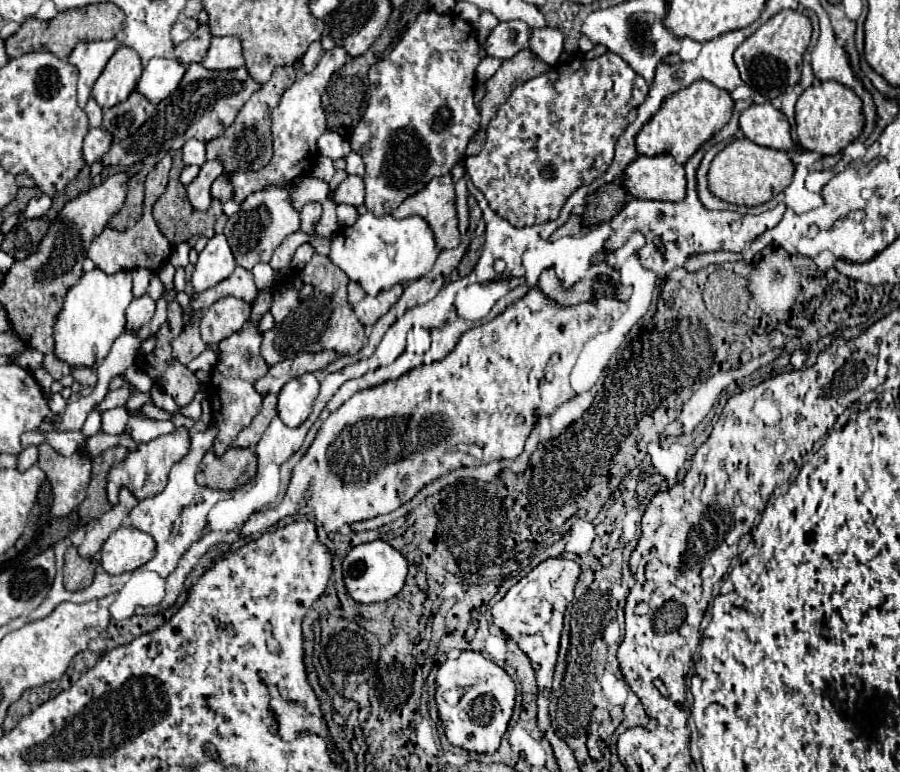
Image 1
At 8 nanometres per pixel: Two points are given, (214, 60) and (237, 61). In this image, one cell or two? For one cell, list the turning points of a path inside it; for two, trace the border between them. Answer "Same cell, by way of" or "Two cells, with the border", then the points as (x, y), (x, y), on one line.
Same cell, by way of (226, 60)

